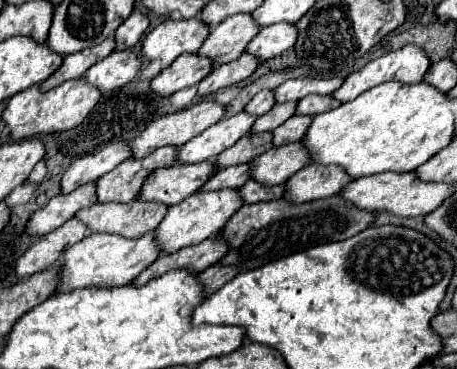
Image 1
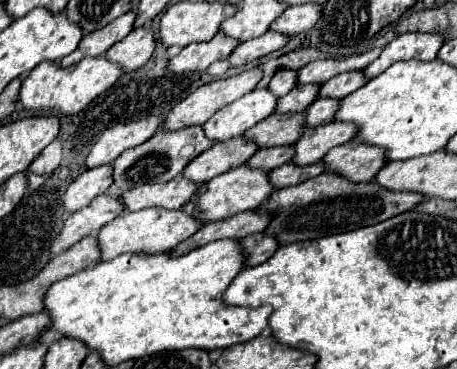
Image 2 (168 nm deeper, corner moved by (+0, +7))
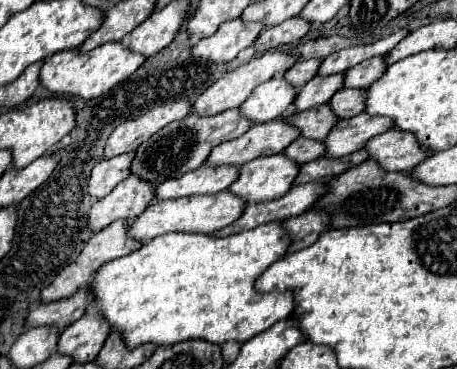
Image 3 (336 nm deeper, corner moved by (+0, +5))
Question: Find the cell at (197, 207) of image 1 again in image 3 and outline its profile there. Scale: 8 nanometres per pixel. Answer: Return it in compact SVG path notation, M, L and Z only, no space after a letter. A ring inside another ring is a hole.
M283 154L255 158L239 166L237 180L227 188L243 202L269 202L287 194L299 166Z

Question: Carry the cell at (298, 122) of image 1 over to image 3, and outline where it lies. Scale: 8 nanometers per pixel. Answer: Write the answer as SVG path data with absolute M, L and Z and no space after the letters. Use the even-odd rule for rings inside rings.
M345 88L345 90L335 92L327 104L331 106L331 112L339 120L345 120L345 118L353 118L355 114L363 112L363 100L365 100L365 96L361 90Z

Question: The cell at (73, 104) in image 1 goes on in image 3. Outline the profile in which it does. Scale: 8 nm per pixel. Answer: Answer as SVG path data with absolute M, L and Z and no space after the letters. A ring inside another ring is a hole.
M121 42L103 44L83 56L77 50L75 52L65 50L63 54L55 54L47 58L47 62L43 62L39 82L53 96L71 96L71 98L91 100L91 98L99 98L99 94L105 94L119 82L127 80L143 64L143 60L145 56L127 50L127 46L123 46Z

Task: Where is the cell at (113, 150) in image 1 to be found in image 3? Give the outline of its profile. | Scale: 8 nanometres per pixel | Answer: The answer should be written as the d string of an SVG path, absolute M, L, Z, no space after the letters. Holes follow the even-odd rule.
M171 102L159 108L149 110L147 114L135 118L135 120L127 120L121 126L117 126L111 134L111 138L105 144L105 158L113 158L125 152L135 152L139 144L143 144L145 140L149 140L153 134L157 134L163 126L167 126L169 122L181 120L189 114L191 110L191 102Z

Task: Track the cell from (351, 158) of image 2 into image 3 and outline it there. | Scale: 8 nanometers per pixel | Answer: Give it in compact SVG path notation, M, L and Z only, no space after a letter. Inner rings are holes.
M387 130L385 134L371 138L371 142L365 144L365 150L385 172L407 172L429 156L417 146L413 134L399 130Z

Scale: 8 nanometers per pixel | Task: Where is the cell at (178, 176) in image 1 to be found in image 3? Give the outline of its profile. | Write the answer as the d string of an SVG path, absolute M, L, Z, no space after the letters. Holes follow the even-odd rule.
M277 118L273 122L253 124L241 138L235 138L235 140L215 146L215 150L211 150L205 164L213 166L213 168L241 166L241 164L251 162L259 156L279 154L297 136L299 136L299 130L285 124L283 118Z

